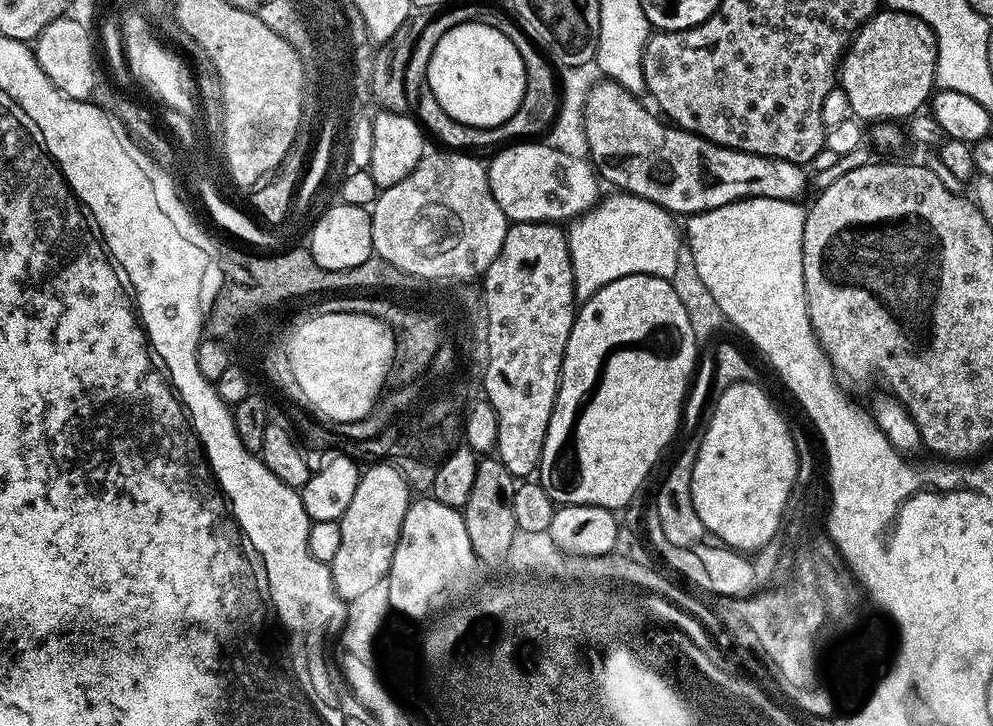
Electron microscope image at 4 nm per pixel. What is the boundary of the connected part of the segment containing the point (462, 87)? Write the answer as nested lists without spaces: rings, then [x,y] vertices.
[[[469,22],[446,31],[430,56],[427,91],[458,122],[470,128],[504,124],[526,98],[526,70],[522,57],[506,34],[492,22]]]

